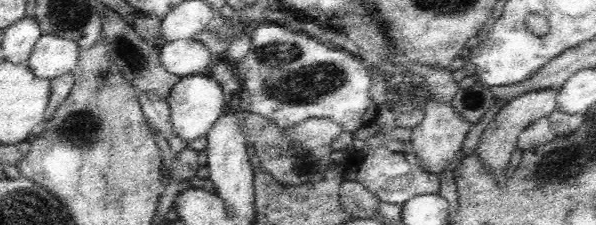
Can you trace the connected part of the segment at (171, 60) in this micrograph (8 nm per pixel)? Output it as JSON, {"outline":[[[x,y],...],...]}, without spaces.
{"outline":[[[195,38],[162,43],[159,58],[167,72],[180,77],[203,73],[212,66],[209,49]]]}

